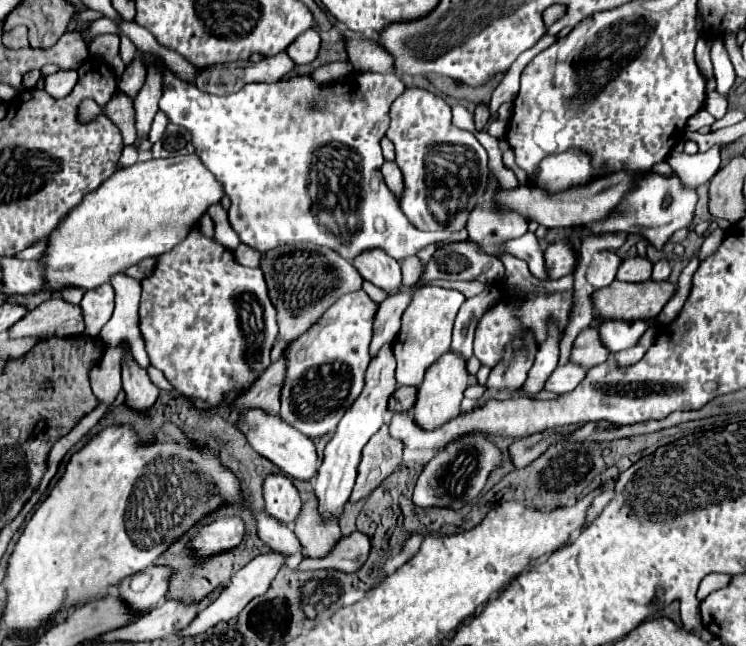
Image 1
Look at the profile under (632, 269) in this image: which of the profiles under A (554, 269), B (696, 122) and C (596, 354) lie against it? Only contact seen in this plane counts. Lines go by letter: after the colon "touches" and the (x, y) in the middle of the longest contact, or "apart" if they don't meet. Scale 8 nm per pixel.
A: apart
B: apart
C: apart

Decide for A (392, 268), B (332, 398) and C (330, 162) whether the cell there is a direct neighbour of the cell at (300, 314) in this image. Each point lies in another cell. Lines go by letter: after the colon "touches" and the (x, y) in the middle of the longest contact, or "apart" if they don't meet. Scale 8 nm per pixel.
A: touches (357, 271)
B: touches (324, 312)
C: touches (313, 245)

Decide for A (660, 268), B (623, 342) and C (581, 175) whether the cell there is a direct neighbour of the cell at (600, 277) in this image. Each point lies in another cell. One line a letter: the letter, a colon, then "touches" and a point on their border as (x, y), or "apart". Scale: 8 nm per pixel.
A: apart
B: apart
C: apart

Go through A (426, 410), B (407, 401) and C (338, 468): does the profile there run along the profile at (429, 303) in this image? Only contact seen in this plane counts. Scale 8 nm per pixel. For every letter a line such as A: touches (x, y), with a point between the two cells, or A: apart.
A: touches (430, 365)
B: touches (408, 385)
C: touches (395, 364)

